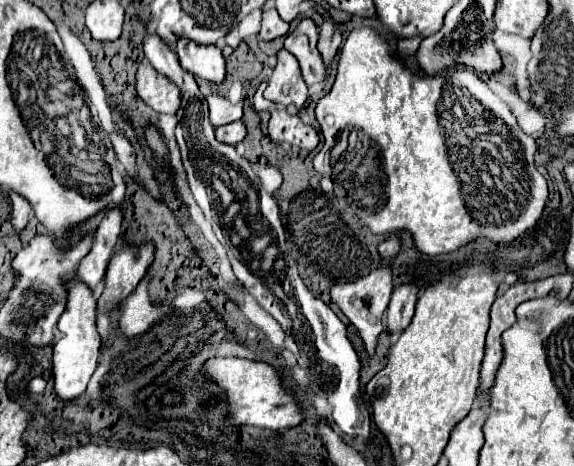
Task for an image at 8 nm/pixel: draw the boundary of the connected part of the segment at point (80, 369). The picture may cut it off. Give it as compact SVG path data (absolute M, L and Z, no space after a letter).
M78 279L66 281L68 301L66 309L60 315L56 325L56 345L54 345L54 387L58 397L62 399L76 399L86 391L86 385L96 369L96 361L100 355L102 339L96 329L96 299L92 291L78 283Z

